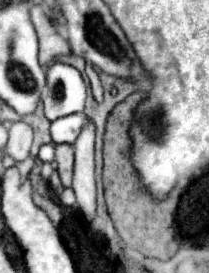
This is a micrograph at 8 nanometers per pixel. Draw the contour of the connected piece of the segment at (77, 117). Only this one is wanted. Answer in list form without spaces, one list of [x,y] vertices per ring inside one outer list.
[[[70,114],[66,118],[54,120],[50,128],[54,144],[62,144],[62,142],[72,144],[74,138],[78,138],[82,126],[84,126],[84,114]]]

